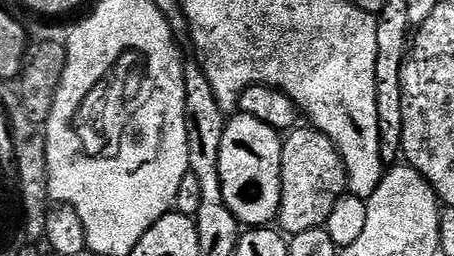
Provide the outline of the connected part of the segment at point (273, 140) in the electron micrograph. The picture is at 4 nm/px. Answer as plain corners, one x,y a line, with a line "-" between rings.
238,112
225,122
223,143
219,147
219,175
225,206
245,227
269,227
277,221
281,206
282,134
260,119

